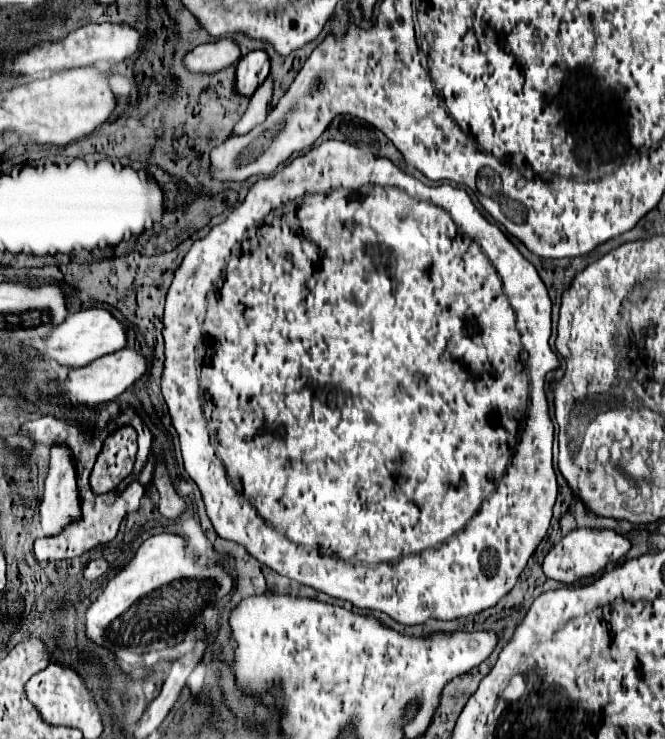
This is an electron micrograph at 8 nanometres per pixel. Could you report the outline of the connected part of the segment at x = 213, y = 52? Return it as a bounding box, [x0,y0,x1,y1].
[183,38,241,74]

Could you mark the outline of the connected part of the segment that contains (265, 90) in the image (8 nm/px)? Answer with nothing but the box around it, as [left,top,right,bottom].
[233,78,273,136]

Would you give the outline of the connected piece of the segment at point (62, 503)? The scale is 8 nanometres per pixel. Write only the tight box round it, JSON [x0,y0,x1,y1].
[41,446,81,536]

